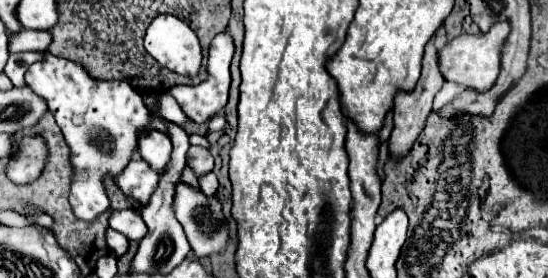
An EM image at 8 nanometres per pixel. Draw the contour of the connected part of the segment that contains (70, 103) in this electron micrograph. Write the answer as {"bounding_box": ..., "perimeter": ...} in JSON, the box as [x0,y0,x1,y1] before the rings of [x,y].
{"bounding_box":[25,53,149,221],"perimeter":[[[45,53],[43,63],[33,63],[25,75],[27,85],[47,101],[55,115],[65,141],[71,147],[71,163],[75,167],[69,203],[73,213],[83,221],[93,221],[107,211],[109,201],[103,187],[103,177],[111,173],[117,177],[125,163],[135,153],[137,135],[149,127],[149,111],[141,95],[125,81],[95,81],[87,71],[61,57]]]}

